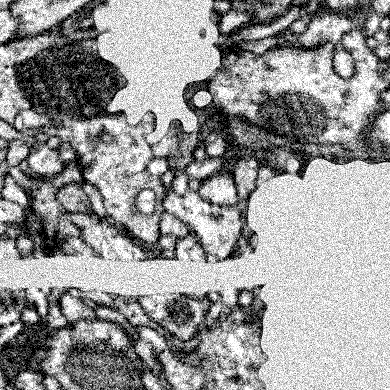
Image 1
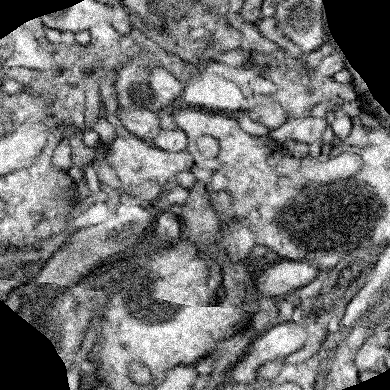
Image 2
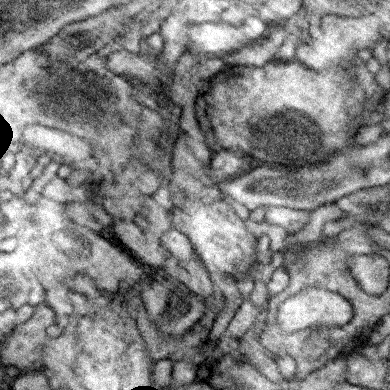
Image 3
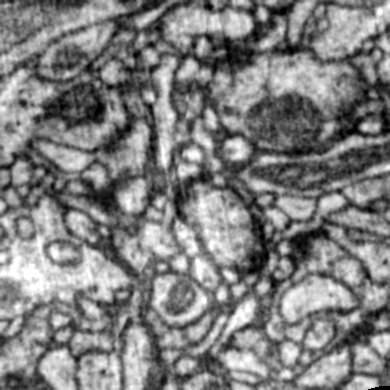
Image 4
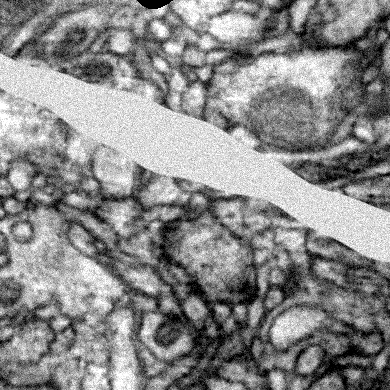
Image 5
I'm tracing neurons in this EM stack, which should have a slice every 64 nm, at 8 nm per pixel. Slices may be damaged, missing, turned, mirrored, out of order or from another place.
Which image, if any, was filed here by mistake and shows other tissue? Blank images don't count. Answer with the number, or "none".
none

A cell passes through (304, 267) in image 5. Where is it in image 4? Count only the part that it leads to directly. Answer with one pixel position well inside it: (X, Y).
(298, 209)

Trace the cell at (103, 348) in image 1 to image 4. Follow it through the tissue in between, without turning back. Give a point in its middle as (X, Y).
(97, 369)

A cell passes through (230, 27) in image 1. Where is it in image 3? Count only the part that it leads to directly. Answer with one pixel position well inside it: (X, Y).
(254, 27)

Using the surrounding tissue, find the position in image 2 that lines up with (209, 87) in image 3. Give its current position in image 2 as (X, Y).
(217, 293)

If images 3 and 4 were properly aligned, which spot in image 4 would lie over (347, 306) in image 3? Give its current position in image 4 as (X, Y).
(351, 294)

